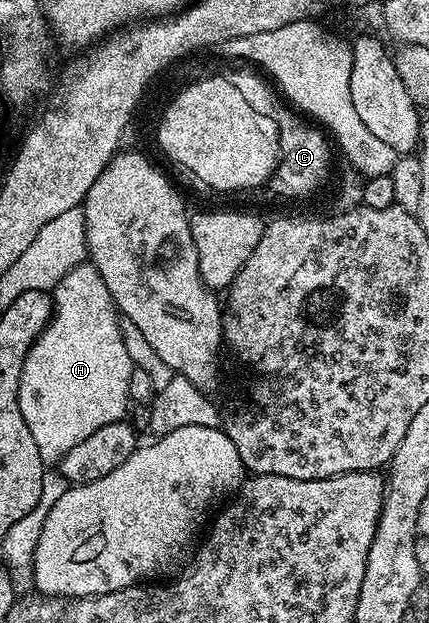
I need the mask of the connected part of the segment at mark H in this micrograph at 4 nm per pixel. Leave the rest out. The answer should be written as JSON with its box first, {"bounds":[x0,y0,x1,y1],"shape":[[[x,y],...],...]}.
{"bounds":[19,264,132,463],"shape":[[[90,264],[73,268],[73,272],[66,274],[54,288],[51,323],[33,344],[19,385],[21,416],[25,416],[29,432],[33,432],[37,452],[41,452],[44,463],[58,463],[65,452],[73,448],[73,444],[81,444],[81,440],[85,440],[85,436],[93,436],[97,428],[105,428],[105,424],[113,424],[126,415],[123,413],[129,407],[129,376],[132,369],[123,339],[121,318],[112,303],[109,288],[105,288],[101,280],[101,272]]]}

